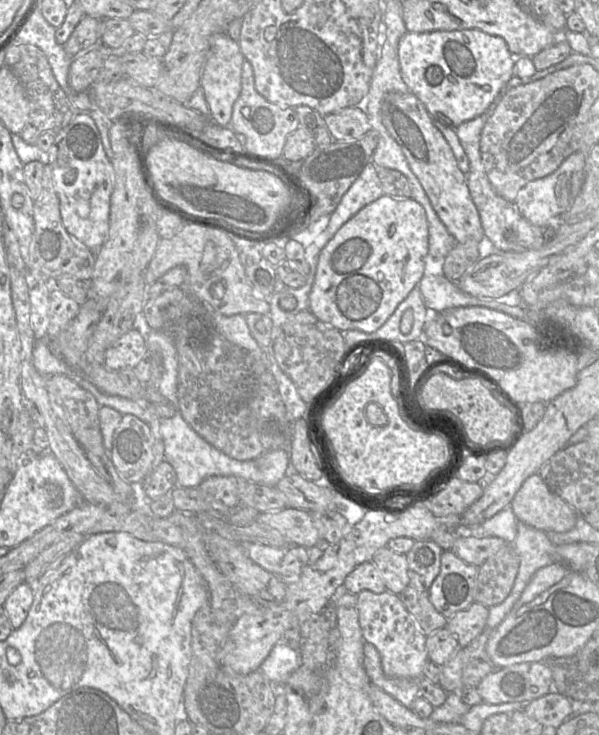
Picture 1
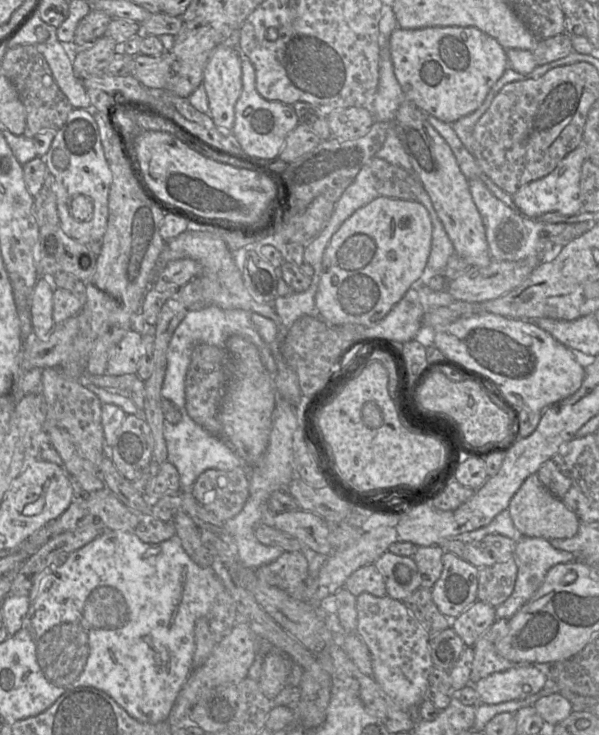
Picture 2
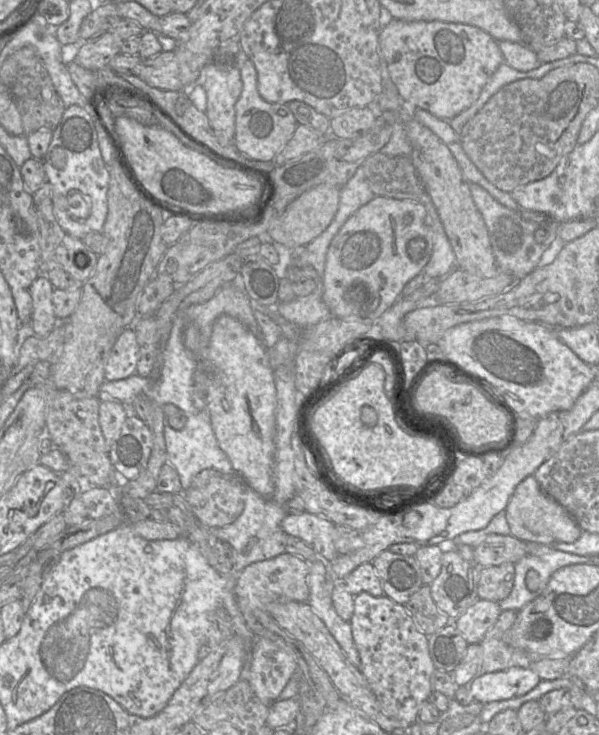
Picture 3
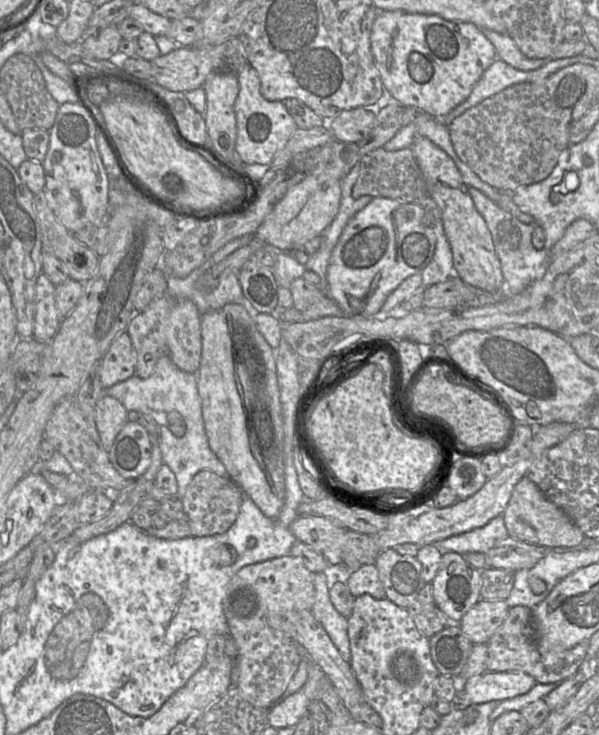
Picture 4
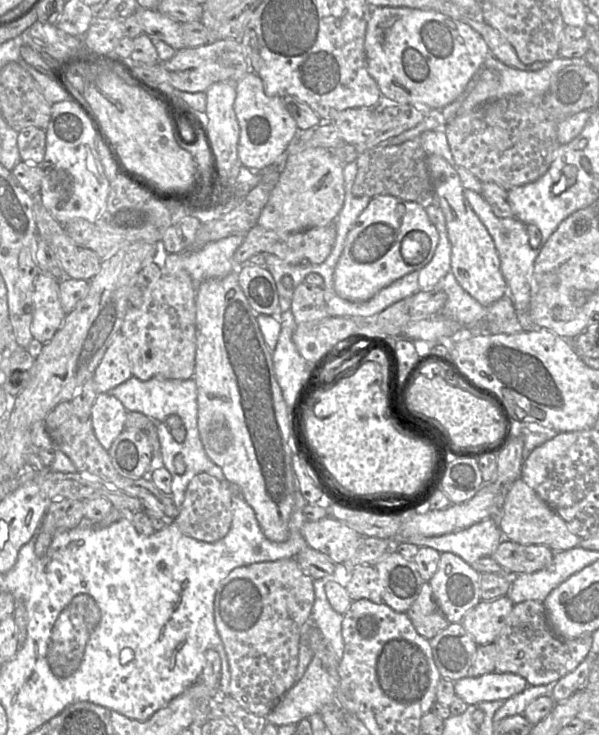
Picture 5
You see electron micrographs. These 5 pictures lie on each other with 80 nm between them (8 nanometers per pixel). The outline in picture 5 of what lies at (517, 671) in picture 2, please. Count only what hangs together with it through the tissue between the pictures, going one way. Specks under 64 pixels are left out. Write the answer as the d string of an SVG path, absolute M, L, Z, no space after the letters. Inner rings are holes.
M491 672L481 676L466 676L454 682L456 696L467 705L507 700L528 687L527 681L513 673Z

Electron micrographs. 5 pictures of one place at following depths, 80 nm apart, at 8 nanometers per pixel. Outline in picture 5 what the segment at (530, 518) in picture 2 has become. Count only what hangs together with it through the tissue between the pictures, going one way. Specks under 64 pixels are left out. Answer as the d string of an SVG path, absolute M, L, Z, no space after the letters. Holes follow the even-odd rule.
M521 478L514 481L505 497L498 527L507 540L521 545L545 545L554 552L577 547L582 540L569 531L564 520Z

